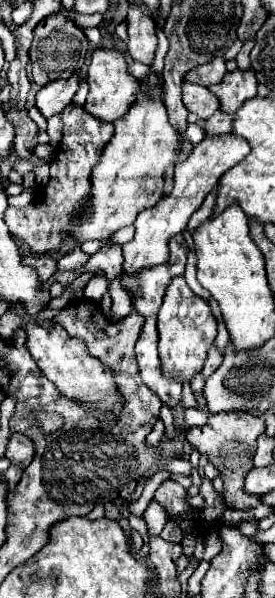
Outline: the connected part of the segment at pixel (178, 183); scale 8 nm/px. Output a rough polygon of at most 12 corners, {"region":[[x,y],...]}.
{"region":[[233,133],[205,135],[175,165],[171,193],[137,215],[123,271],[169,259],[221,175],[249,155]]}

